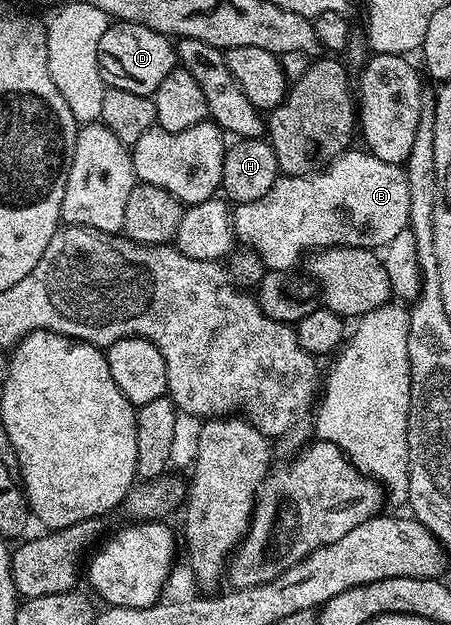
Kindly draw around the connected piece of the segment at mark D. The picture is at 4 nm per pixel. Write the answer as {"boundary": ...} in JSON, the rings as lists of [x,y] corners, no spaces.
{"boundary":[[[108,23],[97,46],[97,58],[99,70],[110,87],[149,97],[154,97],[157,86],[161,86],[161,82],[165,82],[165,78],[169,78],[171,71],[177,67],[172,37],[163,36],[157,30],[149,30],[149,26],[140,24]]]}

